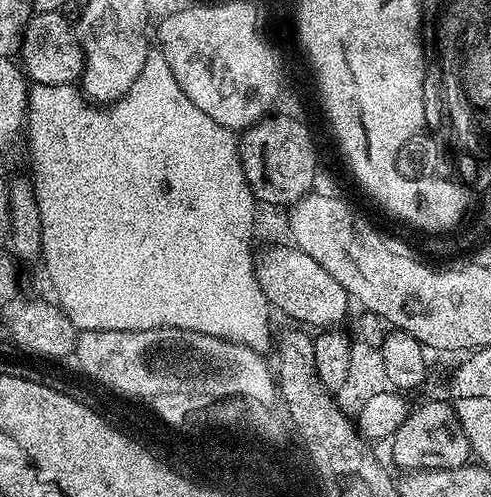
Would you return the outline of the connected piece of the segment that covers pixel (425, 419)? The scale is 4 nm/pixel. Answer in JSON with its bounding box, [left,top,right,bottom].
[389,401,472,471]

